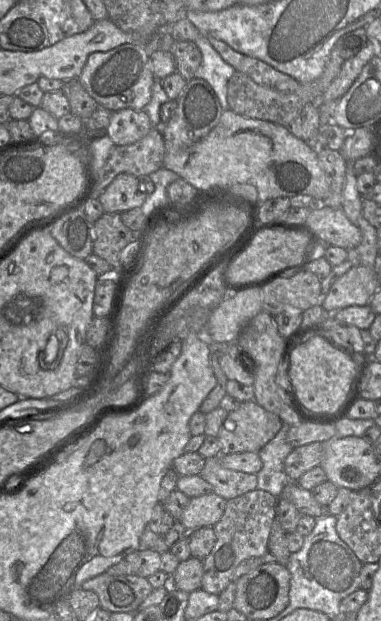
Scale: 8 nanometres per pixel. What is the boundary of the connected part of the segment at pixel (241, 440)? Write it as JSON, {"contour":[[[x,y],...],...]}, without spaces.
{"contour":[[[255,400],[241,402],[237,409],[229,412],[218,432],[221,454],[259,452],[282,425],[276,414]]]}

